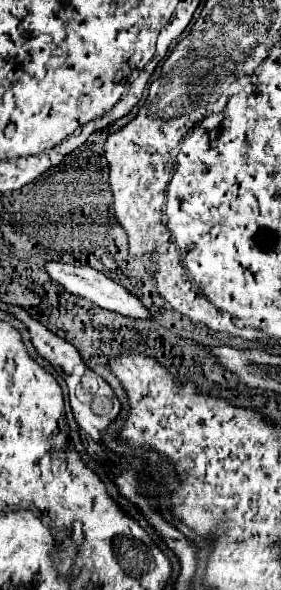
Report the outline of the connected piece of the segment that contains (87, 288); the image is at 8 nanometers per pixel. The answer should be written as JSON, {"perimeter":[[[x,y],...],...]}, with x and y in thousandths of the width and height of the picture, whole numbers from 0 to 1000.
{"perimeter":[[[164,444],[157,454],[164,454],[164,461],[178,464],[178,471],[199,481],[228,485],[263,502],[285,502],[285,505],[299,505],[299,508],[313,508],[313,512],[327,512],[327,515],[342,515],[356,522],[420,529],[434,536],[463,536],[463,539],[534,539],[534,532],[520,529],[520,522],[505,519],[505,512],[484,502],[470,502],[420,478],[391,475],[384,468],[370,468],[363,461],[349,461],[349,458],[320,454],[320,451],[249,451],[249,447],[228,447],[228,444]]]}

